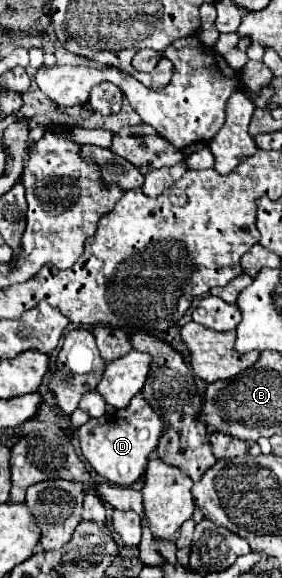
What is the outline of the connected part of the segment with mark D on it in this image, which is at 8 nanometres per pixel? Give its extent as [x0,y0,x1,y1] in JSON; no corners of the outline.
[78,393,168,485]

